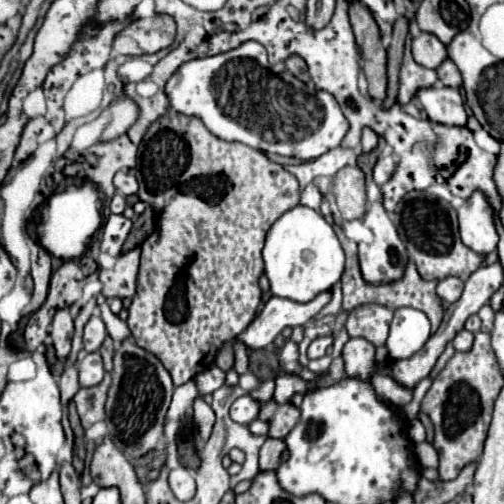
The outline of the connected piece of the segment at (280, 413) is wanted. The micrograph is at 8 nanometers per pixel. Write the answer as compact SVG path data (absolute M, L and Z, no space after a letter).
M291 403L269 405L269 409L261 409L259 413L259 419L269 423L267 437L275 437L275 439L283 439L297 423L297 417L299 417L299 409Z

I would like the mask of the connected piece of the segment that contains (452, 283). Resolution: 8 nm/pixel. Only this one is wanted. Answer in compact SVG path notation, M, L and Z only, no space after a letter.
M447 277L437 283L437 295L439 299L443 299L443 303L455 303L461 297L461 289L463 281L457 277Z

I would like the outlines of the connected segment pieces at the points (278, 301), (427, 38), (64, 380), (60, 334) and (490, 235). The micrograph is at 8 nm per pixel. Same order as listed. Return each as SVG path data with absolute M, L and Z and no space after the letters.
M321 293L313 301L305 305L297 305L295 301L285 301L283 297L271 297L261 313L247 325L243 333L237 335L237 341L243 343L249 351L269 349L275 337L285 327L299 327L311 321L321 307L331 299L331 293Z
M421 33L413 39L413 57L427 69L437 69L447 59L447 47L431 33Z
M69 365L69 367L63 371L63 375L59 377L61 403L63 403L63 407L65 407L65 409L67 409L69 401L73 399L73 395L75 395L79 389L81 389L81 385L79 385L79 381L77 381L77 369L75 369L73 365Z
M59 309L51 325L51 339L57 359L67 359L71 351L71 337L73 337L73 319L69 315L69 309Z
M473 193L457 211L461 241L475 253L487 255L497 249L497 231L493 225L493 209L483 193Z

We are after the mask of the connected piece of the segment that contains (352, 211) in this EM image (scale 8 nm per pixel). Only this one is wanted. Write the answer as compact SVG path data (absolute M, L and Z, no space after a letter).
M343 167L335 175L333 195L343 219L361 219L365 215L365 173L359 167Z

